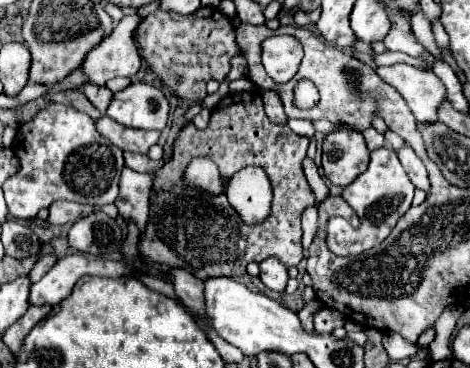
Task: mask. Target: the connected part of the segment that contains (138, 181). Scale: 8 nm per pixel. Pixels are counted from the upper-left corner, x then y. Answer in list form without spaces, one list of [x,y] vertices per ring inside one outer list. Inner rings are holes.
[[[123,168],[119,198],[115,206],[125,220],[135,220],[139,230],[145,228],[149,218],[149,196],[151,196],[151,174],[139,174],[131,168]]]

